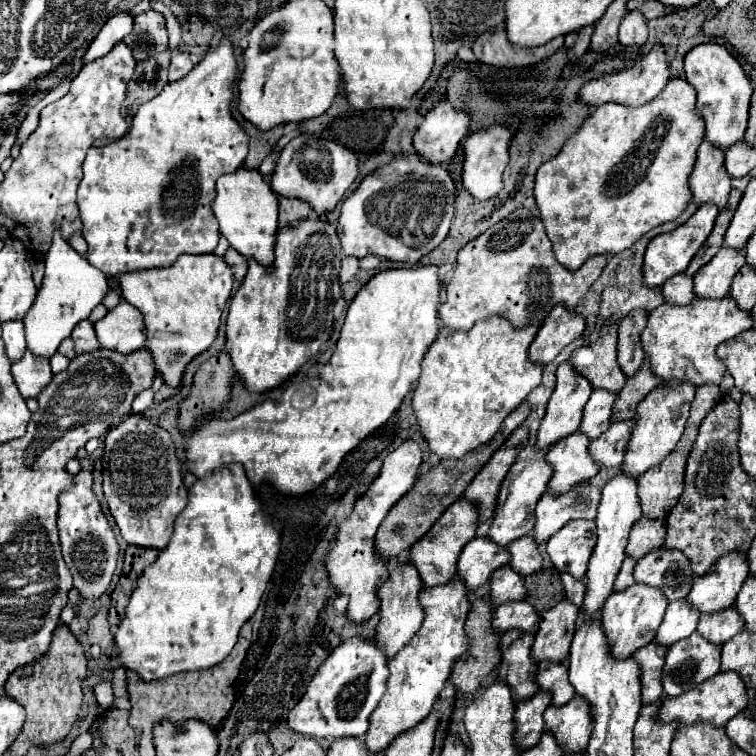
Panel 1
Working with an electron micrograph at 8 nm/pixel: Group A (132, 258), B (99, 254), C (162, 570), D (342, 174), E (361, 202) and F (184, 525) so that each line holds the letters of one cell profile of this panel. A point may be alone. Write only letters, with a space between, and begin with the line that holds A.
A B
C F
D
E

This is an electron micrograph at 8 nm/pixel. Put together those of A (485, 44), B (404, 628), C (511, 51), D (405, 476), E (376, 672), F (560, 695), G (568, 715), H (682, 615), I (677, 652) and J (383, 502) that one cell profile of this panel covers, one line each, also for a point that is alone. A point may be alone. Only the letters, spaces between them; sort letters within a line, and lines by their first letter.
A C
B
D J
E
F
G
H
I

